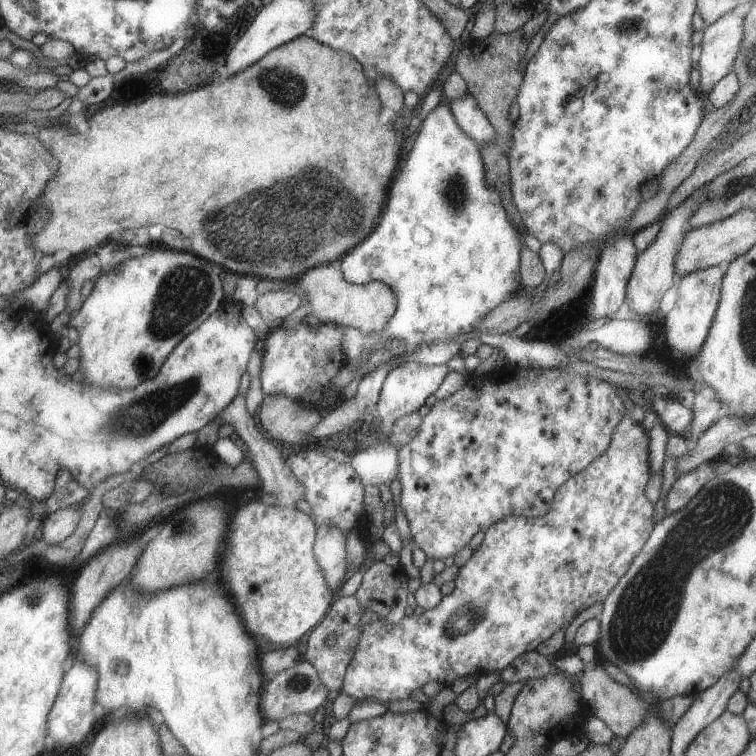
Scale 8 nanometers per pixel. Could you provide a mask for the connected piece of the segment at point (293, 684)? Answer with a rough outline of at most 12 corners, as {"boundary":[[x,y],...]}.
{"boundary":[[300,659],[264,686],[268,722],[323,709],[329,690]]}

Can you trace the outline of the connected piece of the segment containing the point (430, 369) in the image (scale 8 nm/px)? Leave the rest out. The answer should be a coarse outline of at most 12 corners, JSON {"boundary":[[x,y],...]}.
{"boundary":[[406,362],[394,368],[379,394],[380,438],[394,422],[424,406],[448,365]]}

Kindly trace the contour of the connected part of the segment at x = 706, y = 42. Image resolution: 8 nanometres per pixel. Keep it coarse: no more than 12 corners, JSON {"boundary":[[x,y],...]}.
{"boundary":[[728,12],[705,27],[701,93],[732,73],[745,16]]}

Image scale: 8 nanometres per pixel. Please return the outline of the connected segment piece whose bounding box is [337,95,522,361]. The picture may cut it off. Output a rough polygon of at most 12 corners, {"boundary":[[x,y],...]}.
{"boundary":[[444,95],[372,234],[337,263],[380,281],[346,361],[480,326],[520,284],[520,236]]}

